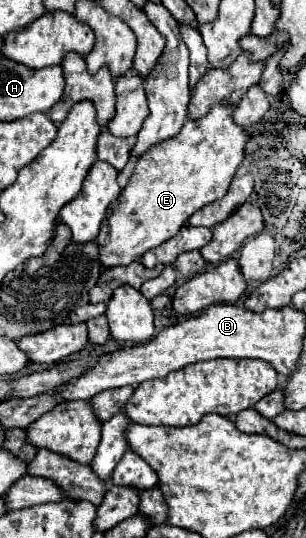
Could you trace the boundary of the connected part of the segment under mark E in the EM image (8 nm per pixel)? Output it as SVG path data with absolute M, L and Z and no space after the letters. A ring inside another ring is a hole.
M216 104L206 116L198 118L198 120L186 120L184 128L180 130L180 134L176 134L174 138L166 140L164 144L150 148L146 154L140 156L128 186L122 190L122 198L120 202L116 200L110 206L108 212L108 242L99 247L100 262L110 268L110 266L126 266L134 260L138 260L144 252L160 246L162 242L170 240L172 236L178 234L178 230L188 222L188 218L212 204L214 200L220 200L226 192L228 186L240 166L240 162L244 160L244 144L248 142L248 134L244 128L240 128L236 122L232 122L232 112L234 106L226 106L226 104Z

